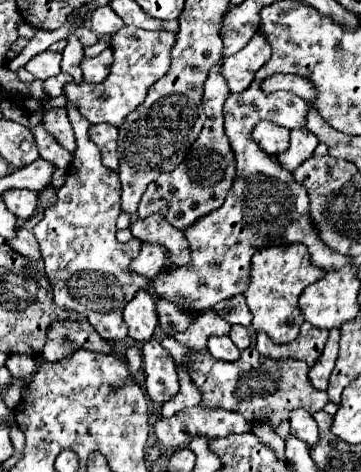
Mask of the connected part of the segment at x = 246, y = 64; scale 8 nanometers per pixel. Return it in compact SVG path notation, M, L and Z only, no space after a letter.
M256 33L240 53L228 57L222 65L222 75L226 77L230 91L232 93L246 91L256 71L264 65L266 59L270 59L270 55L272 55L270 43L266 41L266 37L262 37L262 33Z

